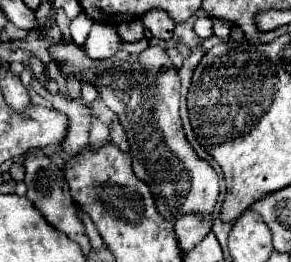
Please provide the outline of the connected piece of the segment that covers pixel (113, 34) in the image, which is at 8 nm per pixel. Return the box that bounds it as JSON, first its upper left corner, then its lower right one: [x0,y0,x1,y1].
[84,22,148,60]

